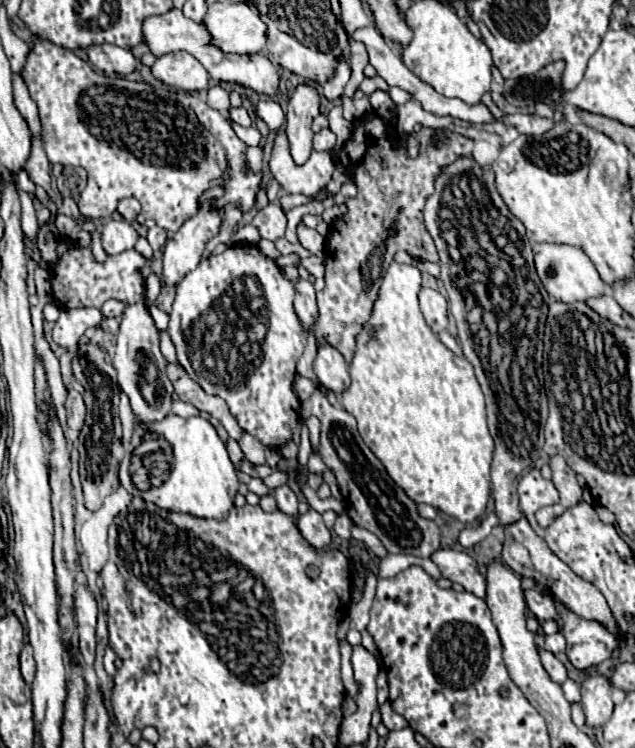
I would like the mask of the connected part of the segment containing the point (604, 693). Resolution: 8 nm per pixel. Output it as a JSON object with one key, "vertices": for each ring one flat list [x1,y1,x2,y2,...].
{"vertices":[[590,673,582,681,582,709,588,727,602,727,612,715,612,685,600,673]]}

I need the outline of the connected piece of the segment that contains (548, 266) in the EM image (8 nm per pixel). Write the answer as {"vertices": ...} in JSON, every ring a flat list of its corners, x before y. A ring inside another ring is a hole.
{"vertices":[[536,243,532,245,534,251,534,263,538,277,544,285,544,289,558,301,562,303,572,303,572,301,586,301,588,297,598,297,606,291,606,283,598,277,596,267,592,261,582,253,578,247,570,245,548,245,548,243]]}

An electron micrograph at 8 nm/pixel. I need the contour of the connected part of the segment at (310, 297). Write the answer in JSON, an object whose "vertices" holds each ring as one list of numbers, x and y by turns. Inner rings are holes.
{"vertices":[[300,279,296,283,296,299,294,299,294,309,296,315,304,327,304,331,308,333,310,327,316,325,318,319,318,307,316,307,316,291,312,287,310,281]]}

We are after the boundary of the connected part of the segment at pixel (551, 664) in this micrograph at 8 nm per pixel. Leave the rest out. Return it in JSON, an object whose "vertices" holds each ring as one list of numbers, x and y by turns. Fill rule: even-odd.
{"vertices":[[538,647,538,653,540,653,542,665,544,665,544,669,548,671,548,675,552,677,552,681,556,681,556,683,562,685,562,683,566,681,566,667,564,667,564,665,562,665,550,651]]}

